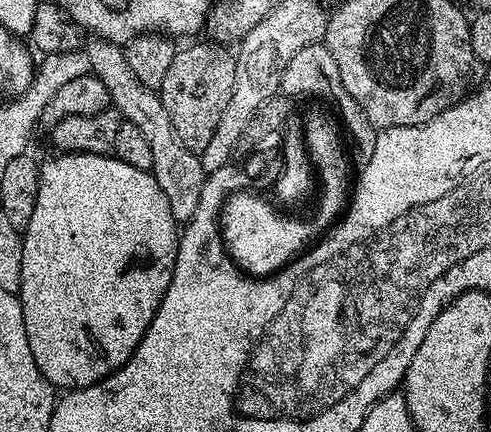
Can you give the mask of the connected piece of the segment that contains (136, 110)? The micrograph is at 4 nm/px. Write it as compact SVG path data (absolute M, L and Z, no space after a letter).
M91 38L88 41L85 51L92 63L90 75L105 82L114 111L118 112L126 123L137 126L137 130L145 134L149 150L153 153L150 173L155 177L157 186L161 186L161 194L165 194L165 202L169 202L169 210L175 221L191 220L197 210L197 202L201 202L205 179L202 159L187 149L181 138L177 138L177 130L173 130L173 122L169 122L169 110L165 110L162 95L156 89L141 86L141 82L137 82L133 70L129 70L129 62L125 58L123 48L108 40Z

